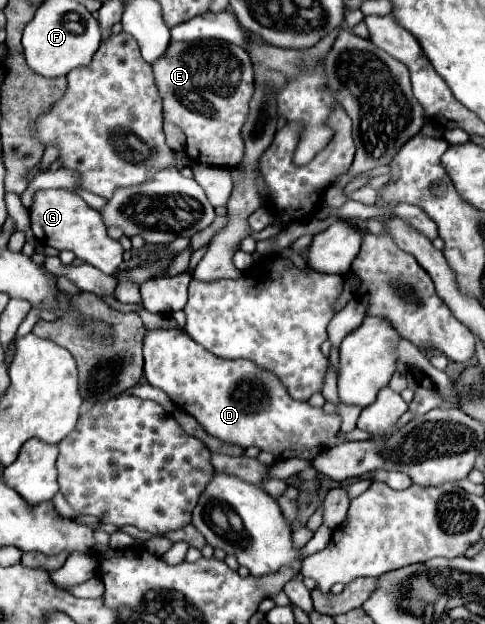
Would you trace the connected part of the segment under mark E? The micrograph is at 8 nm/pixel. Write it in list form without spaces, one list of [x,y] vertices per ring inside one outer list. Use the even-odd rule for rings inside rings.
[[[222,42],[202,44],[170,44],[166,56],[154,62],[154,76],[158,92],[164,100],[164,120],[180,126],[186,134],[186,154],[200,164],[234,168],[244,158],[242,126],[250,112],[250,98],[254,94],[254,68],[244,48]]]

